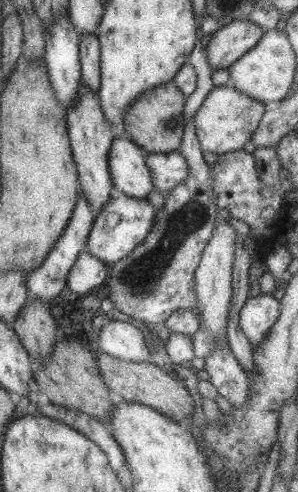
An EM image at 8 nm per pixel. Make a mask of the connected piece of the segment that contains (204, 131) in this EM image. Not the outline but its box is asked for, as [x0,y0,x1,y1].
[193,83,265,154]

